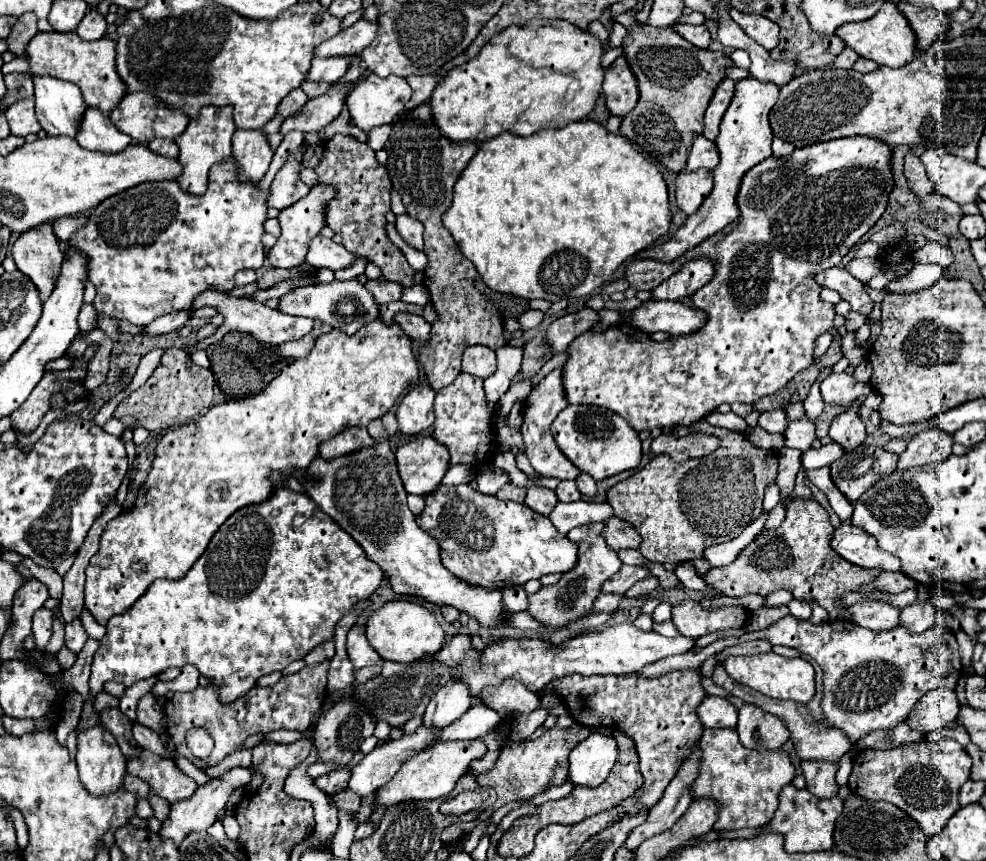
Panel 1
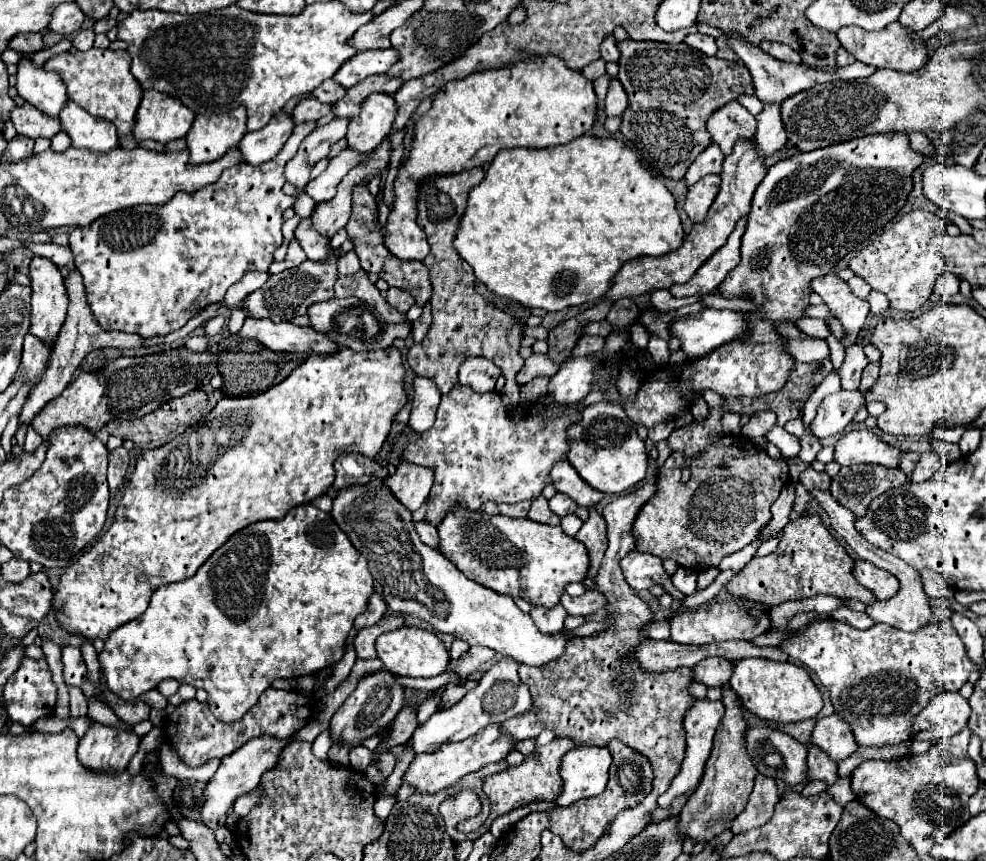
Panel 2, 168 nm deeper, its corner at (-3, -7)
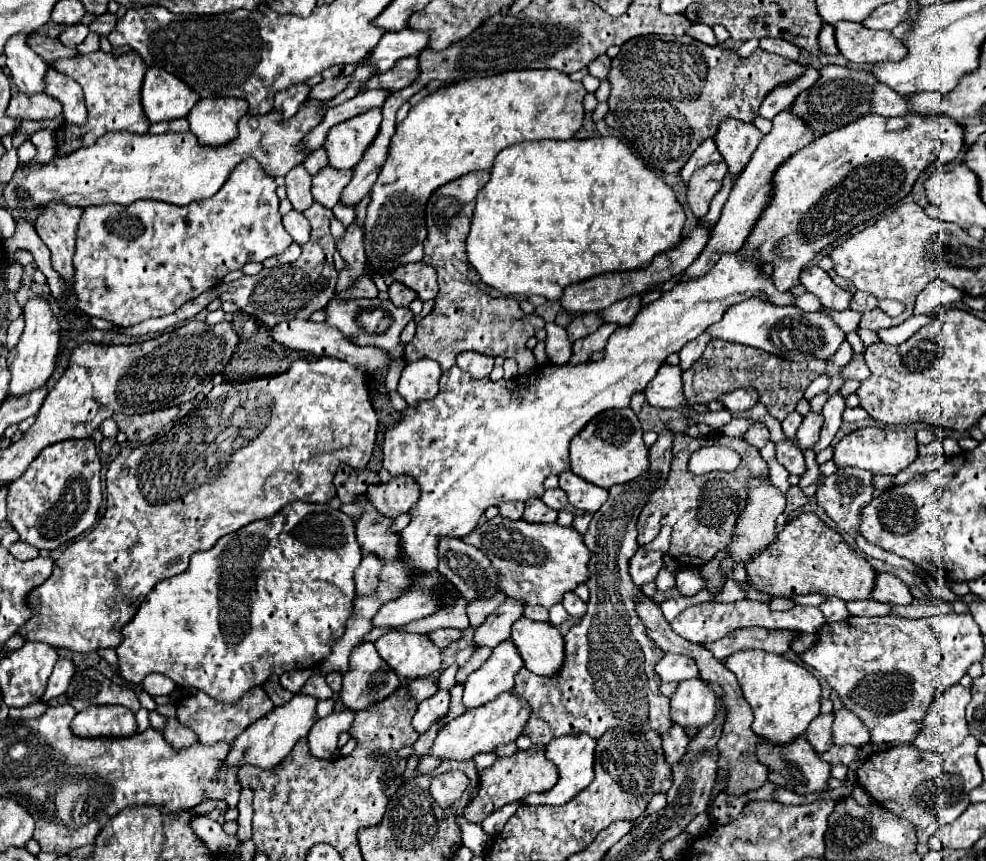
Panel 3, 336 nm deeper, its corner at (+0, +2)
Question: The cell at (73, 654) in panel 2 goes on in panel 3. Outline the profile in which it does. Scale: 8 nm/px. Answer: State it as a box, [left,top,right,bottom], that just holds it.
[42,656,76,704]

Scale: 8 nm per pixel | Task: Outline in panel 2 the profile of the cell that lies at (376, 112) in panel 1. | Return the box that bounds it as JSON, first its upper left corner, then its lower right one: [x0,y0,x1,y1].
[345,95,395,153]

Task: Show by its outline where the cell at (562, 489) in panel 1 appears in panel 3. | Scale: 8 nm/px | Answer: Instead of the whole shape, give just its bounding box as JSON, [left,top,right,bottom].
[542,488,568,510]

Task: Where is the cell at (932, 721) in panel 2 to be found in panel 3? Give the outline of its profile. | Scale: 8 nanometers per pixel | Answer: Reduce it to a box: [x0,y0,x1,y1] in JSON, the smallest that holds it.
[914,684,970,752]

